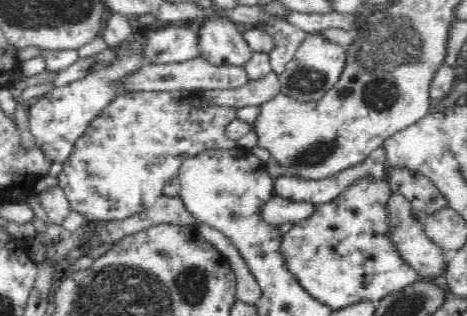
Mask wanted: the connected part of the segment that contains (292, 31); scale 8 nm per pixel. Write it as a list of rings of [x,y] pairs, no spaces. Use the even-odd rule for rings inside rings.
[[[272,17],[269,22],[257,25],[257,28],[264,29],[264,31],[273,35],[276,45],[269,54],[272,71],[277,74],[285,72],[285,65],[296,57],[301,43],[307,37],[307,33],[299,27],[289,24],[289,22],[283,20],[283,17]]]

